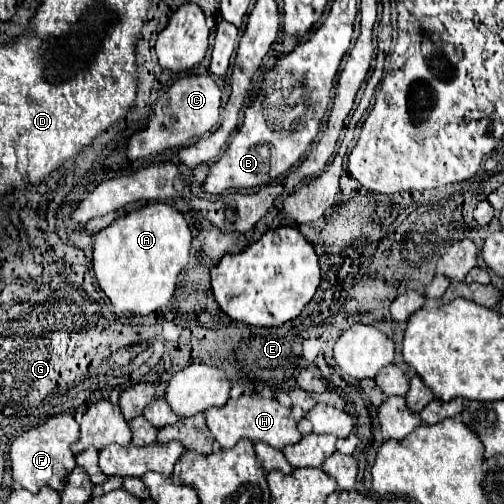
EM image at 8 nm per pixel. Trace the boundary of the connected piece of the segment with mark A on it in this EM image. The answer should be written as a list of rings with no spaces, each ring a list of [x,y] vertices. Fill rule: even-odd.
[[[146,204],[122,218],[116,218],[110,226],[94,234],[92,270],[100,290],[110,300],[116,316],[146,316],[166,306],[174,294],[178,274],[186,268],[190,258],[190,228],[184,216],[168,204]]]

